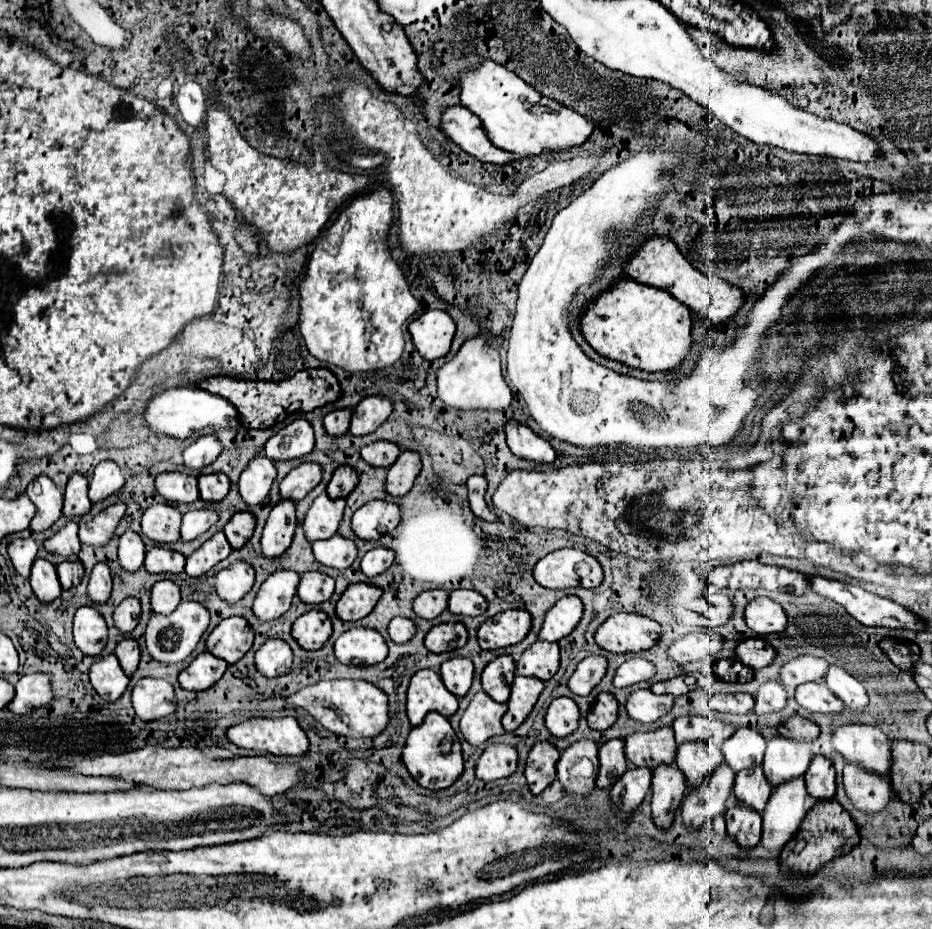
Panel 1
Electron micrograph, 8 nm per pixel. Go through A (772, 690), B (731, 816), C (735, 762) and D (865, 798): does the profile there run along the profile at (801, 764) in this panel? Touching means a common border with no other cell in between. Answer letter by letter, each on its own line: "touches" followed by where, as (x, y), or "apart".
A: apart
B: apart
C: touches (764, 753)
D: apart

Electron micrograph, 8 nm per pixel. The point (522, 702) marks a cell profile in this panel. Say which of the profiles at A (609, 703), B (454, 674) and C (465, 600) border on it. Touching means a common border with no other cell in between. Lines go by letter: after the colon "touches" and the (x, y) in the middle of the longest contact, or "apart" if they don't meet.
A: apart
B: apart
C: apart

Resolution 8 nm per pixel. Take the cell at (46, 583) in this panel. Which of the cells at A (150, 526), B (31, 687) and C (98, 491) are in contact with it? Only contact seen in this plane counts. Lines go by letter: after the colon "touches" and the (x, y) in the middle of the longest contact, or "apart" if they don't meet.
A: apart
B: apart
C: apart

